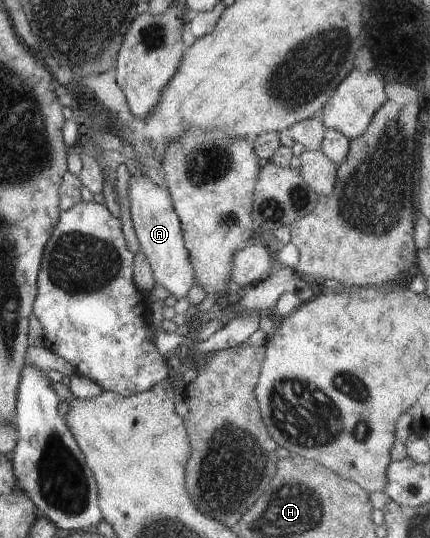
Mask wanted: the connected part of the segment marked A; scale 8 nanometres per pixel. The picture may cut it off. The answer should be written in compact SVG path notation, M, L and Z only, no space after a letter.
M131 176L129 197L135 235L141 246L142 254L149 262L154 283L165 287L176 301L181 297L187 297L187 293L195 283L194 269L184 244L180 219L175 213L167 188L156 185L147 177Z

